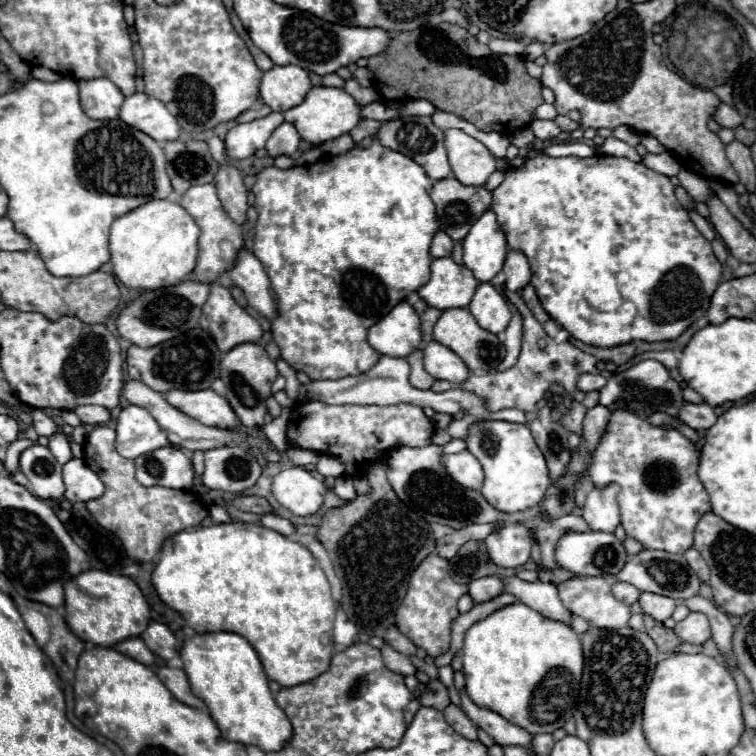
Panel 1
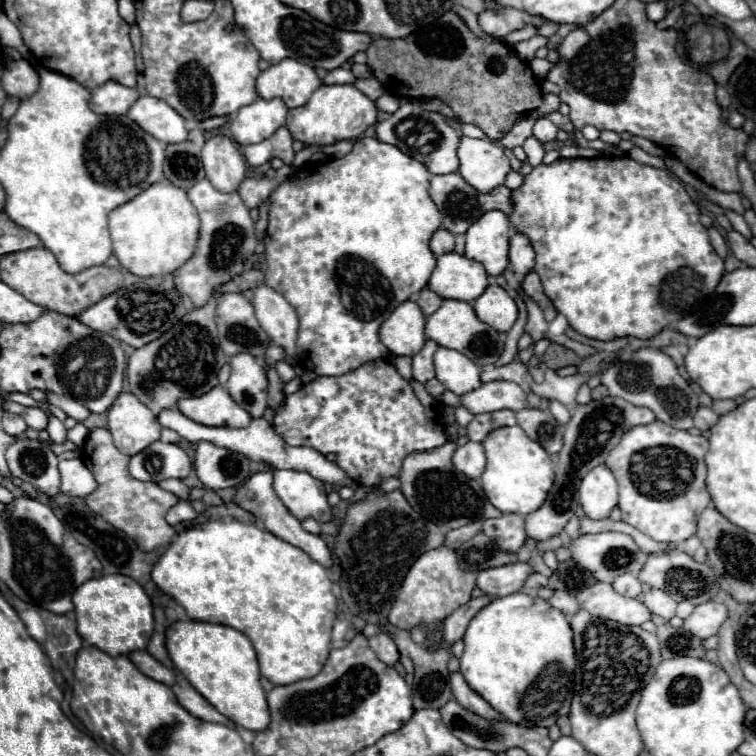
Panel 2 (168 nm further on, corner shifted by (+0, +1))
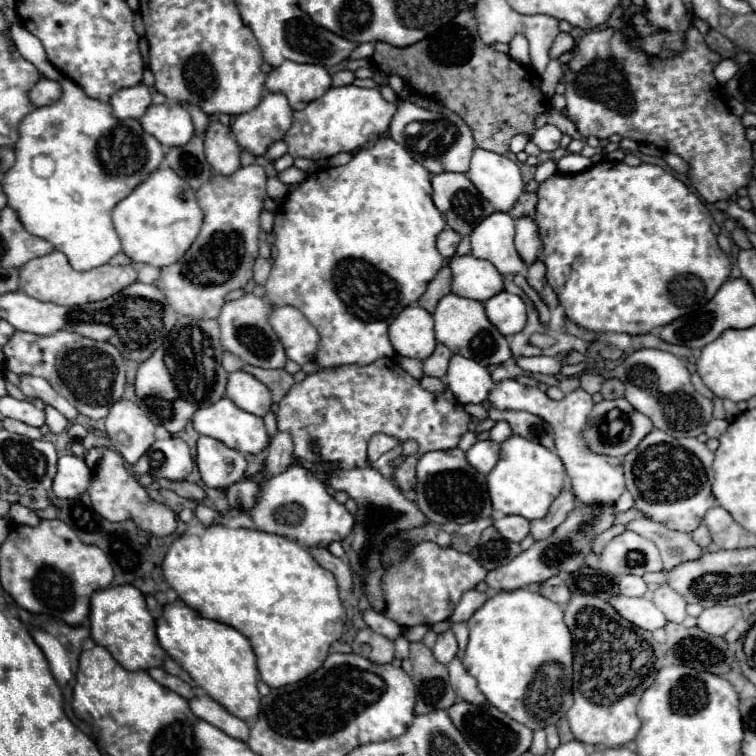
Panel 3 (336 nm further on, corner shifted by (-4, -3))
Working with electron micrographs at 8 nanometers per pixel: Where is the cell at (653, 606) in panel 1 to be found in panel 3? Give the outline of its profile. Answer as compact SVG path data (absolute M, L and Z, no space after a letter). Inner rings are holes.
M660 585L652 593L652 601L666 615L668 621L674 621L674 623L684 621L684 617L686 617L686 601L676 591L672 591L668 585Z

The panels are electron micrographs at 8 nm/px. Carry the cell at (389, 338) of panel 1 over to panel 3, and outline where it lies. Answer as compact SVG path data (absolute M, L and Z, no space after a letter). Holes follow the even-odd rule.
M418 303L408 305L388 329L394 351L402 357L424 361L436 347L434 321Z

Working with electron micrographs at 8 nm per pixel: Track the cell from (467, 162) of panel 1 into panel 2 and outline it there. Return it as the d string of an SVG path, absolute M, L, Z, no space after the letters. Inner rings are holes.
M462 137L458 159L458 173L480 193L494 191L504 183L506 175L510 173L510 161L504 155L504 149L488 139Z

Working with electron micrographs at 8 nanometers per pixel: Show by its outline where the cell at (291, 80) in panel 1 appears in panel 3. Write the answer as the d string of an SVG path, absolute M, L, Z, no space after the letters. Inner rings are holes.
M284 61L266 77L266 89L270 93L286 95L294 111L320 99L320 95L330 89L330 83L332 79L324 67L300 65L292 61Z

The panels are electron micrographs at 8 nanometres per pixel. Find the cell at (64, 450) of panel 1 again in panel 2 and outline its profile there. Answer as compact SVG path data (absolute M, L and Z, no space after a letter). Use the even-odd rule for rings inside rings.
M54 415L48 417L46 431L50 433L50 441L52 443L64 443L66 441L66 427L64 427L64 423L58 417L54 417Z

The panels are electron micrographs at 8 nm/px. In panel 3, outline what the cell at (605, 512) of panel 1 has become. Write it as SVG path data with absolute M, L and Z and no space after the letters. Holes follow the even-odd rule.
M500 381L488 395L488 401L492 407L500 411L528 411L538 417L542 417L546 423L552 425L556 433L556 455L562 459L570 481L574 495L586 503L586 505L600 505L600 507L614 507L620 495L624 493L624 471L622 471L622 459L608 459L606 455L592 455L588 447L584 447L582 431L588 413L592 411L594 403L592 397L584 389L576 389L568 393L562 401L552 401L546 393L542 393L536 387L526 387L518 381Z

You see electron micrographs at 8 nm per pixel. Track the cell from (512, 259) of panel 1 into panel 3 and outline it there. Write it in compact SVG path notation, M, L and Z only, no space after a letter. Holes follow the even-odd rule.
M518 219L516 221L516 251L522 257L526 265L532 265L538 259L540 251L540 237L538 237L538 227L534 219Z

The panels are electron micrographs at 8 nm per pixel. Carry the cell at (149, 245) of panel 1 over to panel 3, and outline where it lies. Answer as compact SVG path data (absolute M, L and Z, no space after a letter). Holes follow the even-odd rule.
M156 169L112 211L112 221L122 241L122 253L136 263L146 263L158 269L184 257L200 233L202 217L194 191L172 169Z

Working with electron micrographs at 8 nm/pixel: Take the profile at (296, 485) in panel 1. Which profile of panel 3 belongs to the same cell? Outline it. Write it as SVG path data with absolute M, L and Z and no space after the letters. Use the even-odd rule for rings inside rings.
M290 465L284 473L272 477L270 481L262 481L260 501L252 509L250 519L260 531L276 533L294 539L302 545L322 547L326 547L332 541L342 541L354 525L354 517L348 513L348 509L342 503L338 503L328 493L326 485L302 465Z

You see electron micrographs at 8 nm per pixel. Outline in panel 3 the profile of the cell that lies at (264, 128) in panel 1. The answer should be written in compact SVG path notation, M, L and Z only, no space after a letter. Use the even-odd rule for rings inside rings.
M268 93L258 107L242 113L230 125L238 145L252 155L264 155L266 149L282 139L292 125L292 109L280 93Z

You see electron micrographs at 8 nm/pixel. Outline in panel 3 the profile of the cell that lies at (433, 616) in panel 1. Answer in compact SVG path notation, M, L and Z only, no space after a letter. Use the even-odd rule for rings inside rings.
M420 543L412 549L412 555L396 567L390 567L384 577L384 593L388 607L384 615L396 621L400 627L412 627L420 623L440 623L446 621L460 597L472 591L480 581L484 581L486 569L480 567L468 553L460 553L452 547L438 547L436 543Z

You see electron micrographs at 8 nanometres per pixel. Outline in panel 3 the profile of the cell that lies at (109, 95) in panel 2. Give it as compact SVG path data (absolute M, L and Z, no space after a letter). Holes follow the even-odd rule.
M142 83L128 89L118 89L108 103L118 119L140 119L150 105L150 89Z

